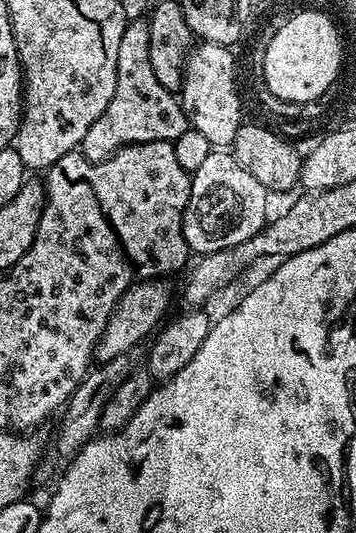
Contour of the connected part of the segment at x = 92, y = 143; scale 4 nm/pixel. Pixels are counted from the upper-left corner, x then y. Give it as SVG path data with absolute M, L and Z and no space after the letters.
M129 21L122 32L122 41L118 43L118 68L114 96L106 104L106 112L90 124L86 136L82 136L78 153L91 162L106 160L124 146L139 142L175 142L182 132L189 129L188 117L180 105L180 99L166 88L154 76L154 67L150 65L150 32L147 21Z

